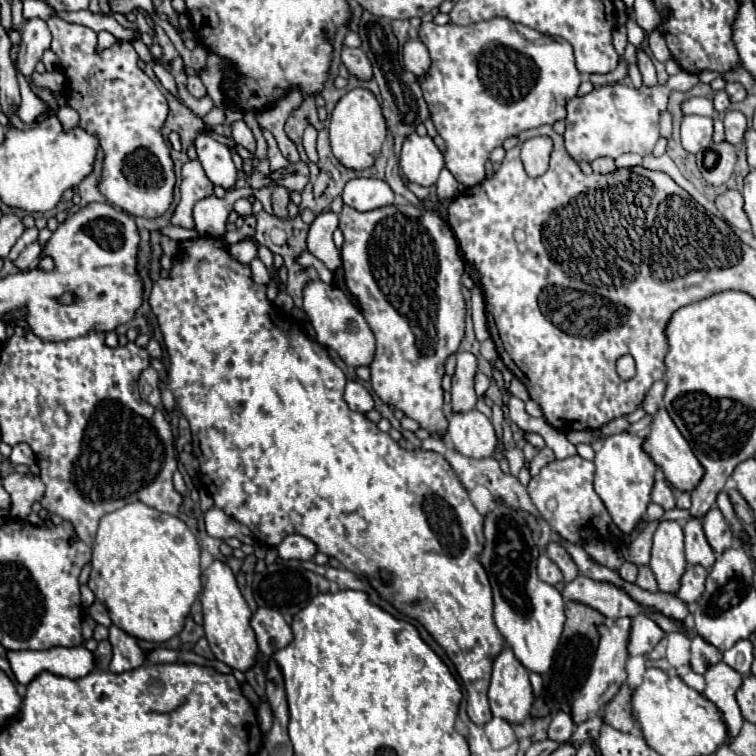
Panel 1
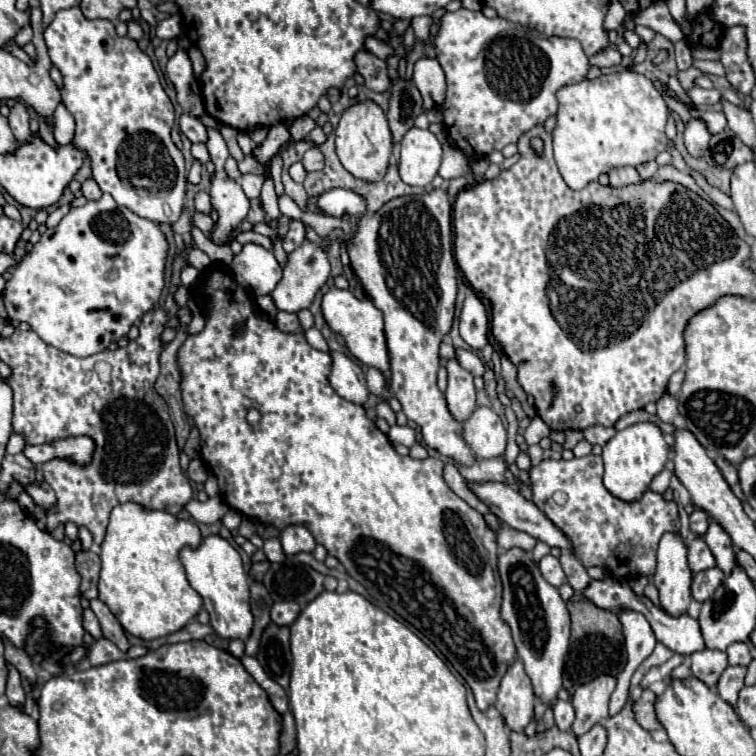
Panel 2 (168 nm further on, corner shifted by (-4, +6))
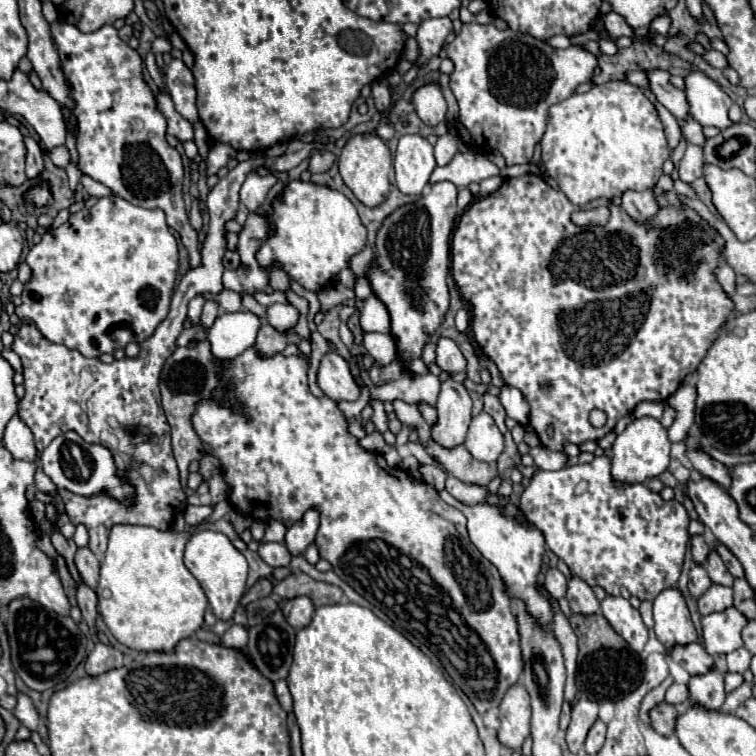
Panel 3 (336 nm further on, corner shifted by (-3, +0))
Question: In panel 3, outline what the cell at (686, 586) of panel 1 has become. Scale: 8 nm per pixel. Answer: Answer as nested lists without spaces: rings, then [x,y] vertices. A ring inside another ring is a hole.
[[[711,585],[699,599],[697,599],[697,607],[701,615],[709,615],[713,611],[723,611],[733,603],[733,591],[729,587],[721,587],[721,585]]]

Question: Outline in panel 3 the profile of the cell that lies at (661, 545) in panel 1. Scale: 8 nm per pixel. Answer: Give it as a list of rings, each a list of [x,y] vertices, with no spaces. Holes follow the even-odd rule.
[[[667,587],[653,601],[657,639],[669,649],[677,643],[697,641],[697,631],[691,621],[685,597],[679,587]]]

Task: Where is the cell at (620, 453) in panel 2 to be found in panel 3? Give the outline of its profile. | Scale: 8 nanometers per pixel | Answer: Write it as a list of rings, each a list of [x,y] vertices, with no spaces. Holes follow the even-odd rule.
[[[653,417],[635,419],[621,435],[617,435],[613,443],[613,457],[611,457],[613,481],[635,485],[635,483],[645,483],[651,477],[659,477],[669,467],[669,449],[671,441],[667,437],[667,431],[661,427],[657,419]]]

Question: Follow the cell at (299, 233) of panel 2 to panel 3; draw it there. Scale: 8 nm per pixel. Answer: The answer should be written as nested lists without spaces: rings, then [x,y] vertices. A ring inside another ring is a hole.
[[[291,181],[291,183],[283,189],[283,195],[281,195],[279,199],[273,201],[273,213],[271,213],[271,217],[273,217],[273,221],[275,221],[275,233],[269,235],[269,239],[267,239],[267,241],[263,243],[263,247],[259,249],[259,253],[257,253],[257,261],[259,261],[259,265],[261,265],[261,267],[271,267],[273,261],[279,261],[279,263],[283,265],[283,269],[287,271],[287,275],[293,277],[301,287],[305,287],[305,289],[309,289],[309,291],[319,291],[319,289],[323,289],[323,287],[333,285],[333,283],[335,283],[335,275],[337,275],[343,267],[349,267],[349,257],[355,255],[357,251],[361,251],[363,245],[365,245],[365,239],[367,239],[367,229],[361,225],[355,205],[353,205],[353,203],[351,203],[343,193],[337,193],[337,191],[329,189],[329,187],[321,187],[321,185],[315,185],[315,183]]]

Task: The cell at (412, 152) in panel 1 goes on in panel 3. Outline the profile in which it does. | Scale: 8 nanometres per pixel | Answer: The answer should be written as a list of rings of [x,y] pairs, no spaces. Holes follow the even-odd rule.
[[[403,135],[393,165],[397,189],[407,195],[421,195],[437,167],[433,145],[421,135]]]

